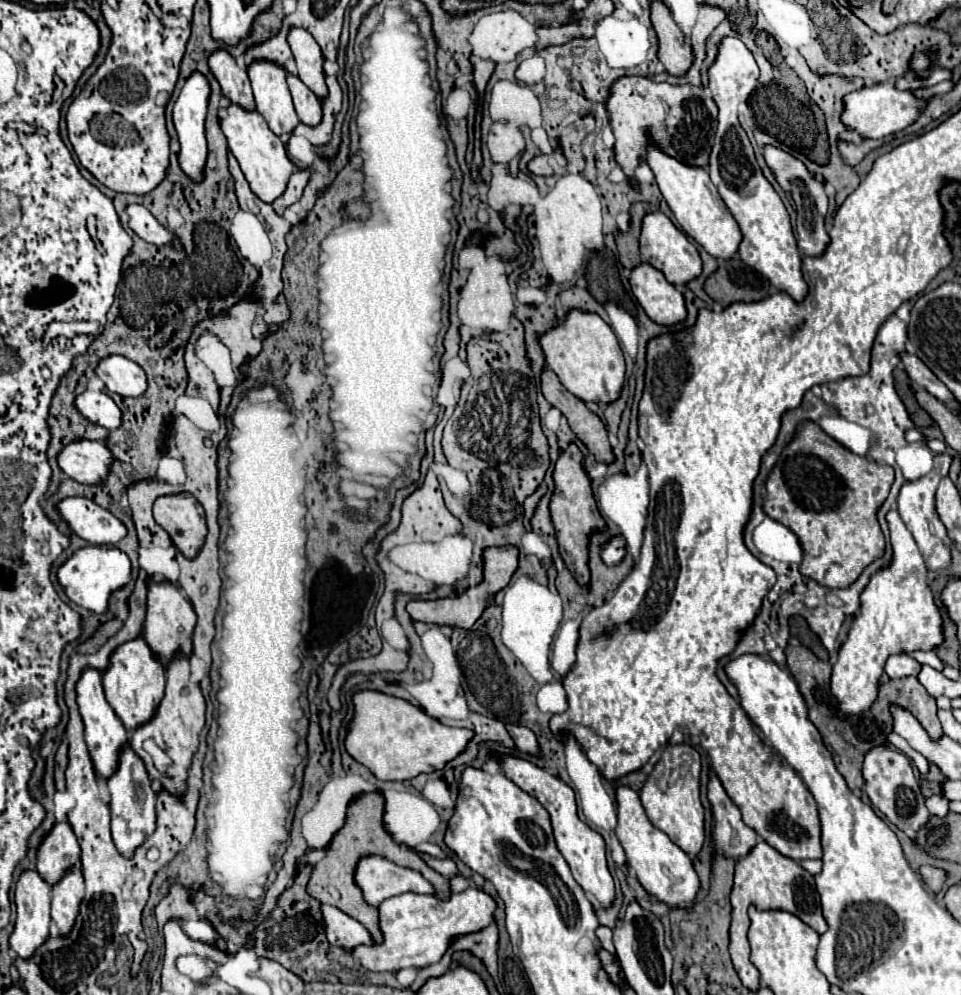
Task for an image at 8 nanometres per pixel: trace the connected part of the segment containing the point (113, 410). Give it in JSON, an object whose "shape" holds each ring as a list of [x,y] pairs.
{"shape":[[[86,391],[76,397],[78,411],[90,419],[92,423],[106,427],[106,429],[118,429],[122,425],[122,411],[120,407],[106,395],[106,393],[94,393]]]}

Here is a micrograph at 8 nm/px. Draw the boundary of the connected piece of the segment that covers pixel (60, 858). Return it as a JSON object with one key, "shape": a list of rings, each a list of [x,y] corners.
{"shape":[[[56,823],[38,849],[36,871],[48,885],[58,883],[70,867],[80,865],[80,847],[68,823]]]}

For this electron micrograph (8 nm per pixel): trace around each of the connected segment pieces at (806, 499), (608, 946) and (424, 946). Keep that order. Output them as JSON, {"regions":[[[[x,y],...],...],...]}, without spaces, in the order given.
{"regions":[[[[806,421],[768,477],[764,511],[798,535],[804,549],[800,573],[822,587],[842,589],[850,587],[872,561],[884,555],[884,533],[876,513],[892,483],[894,469],[890,465],[852,453],[816,423]]],[[[598,927],[598,931],[596,931],[596,935],[598,935],[598,939],[600,939],[600,943],[602,943],[602,947],[610,953],[610,955],[614,955],[614,961],[618,963],[618,957],[616,957],[616,951],[614,951],[614,943],[612,943],[612,931],[608,929],[608,927]]],[[[468,887],[462,893],[454,893],[448,901],[440,901],[434,895],[402,893],[386,899],[378,909],[384,943],[356,947],[352,955],[370,971],[400,971],[406,967],[428,967],[442,959],[454,939],[486,929],[494,921],[496,901],[484,891]]]]}

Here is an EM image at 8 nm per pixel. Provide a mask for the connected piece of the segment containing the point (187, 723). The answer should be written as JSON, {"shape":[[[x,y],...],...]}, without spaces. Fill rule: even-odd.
{"shape":[[[178,655],[166,669],[166,695],[164,695],[160,707],[156,709],[154,717],[146,725],[134,729],[134,733],[130,735],[130,747],[142,759],[142,763],[144,763],[144,767],[148,771],[150,781],[160,781],[162,775],[156,771],[150,755],[142,747],[142,743],[146,739],[152,739],[174,761],[174,765],[170,767],[172,779],[182,779],[182,781],[188,779],[188,769],[190,769],[194,753],[198,751],[200,731],[202,731],[204,721],[206,721],[204,719],[204,709],[206,709],[206,703],[204,703],[204,695],[202,695],[200,687],[196,683],[190,683],[188,657],[186,655]]]}

